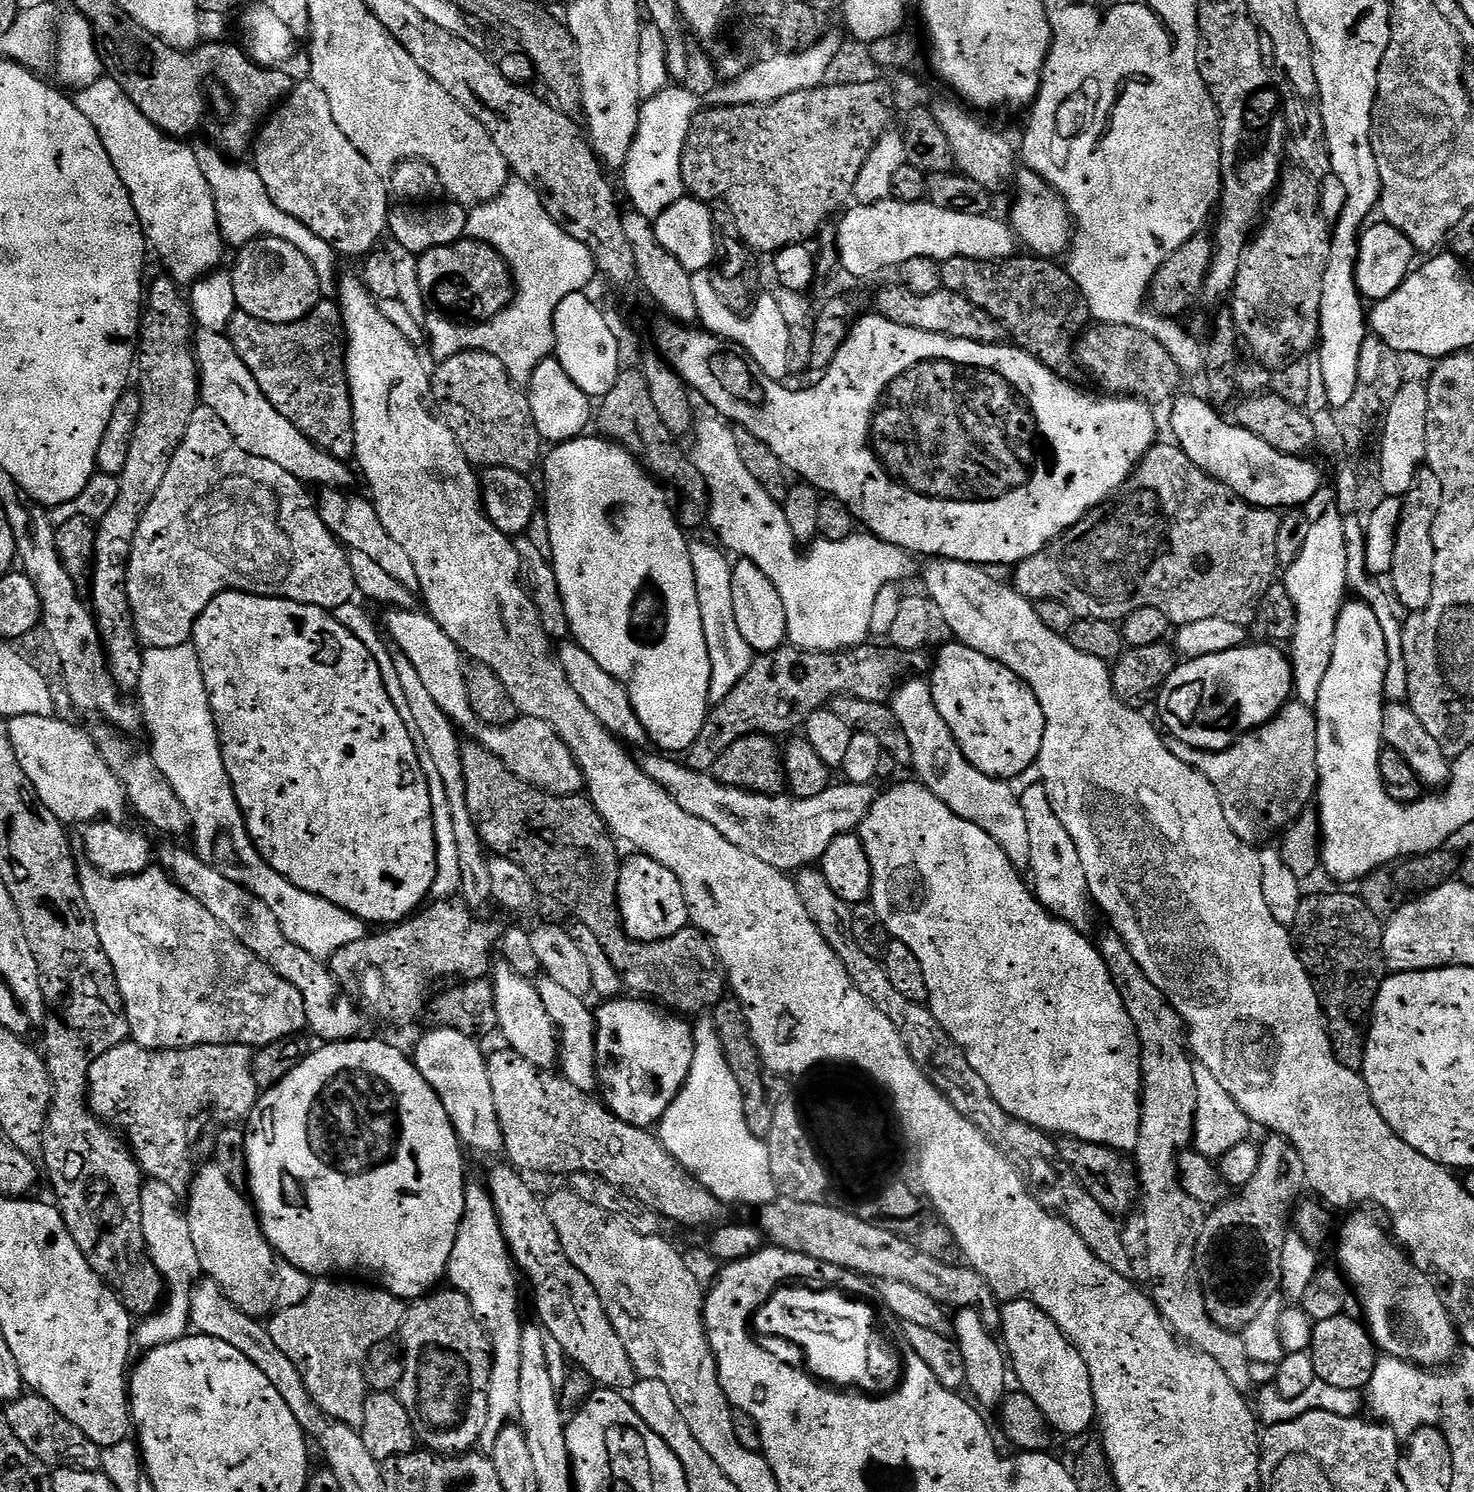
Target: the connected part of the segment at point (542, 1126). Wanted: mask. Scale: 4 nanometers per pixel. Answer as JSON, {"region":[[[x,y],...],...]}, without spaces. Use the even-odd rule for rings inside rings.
{"region":[[[500,1046],[496,1053],[487,1057],[488,1073],[490,1074],[490,1086],[494,1089],[494,1110],[498,1110],[498,1122],[500,1129],[504,1135],[504,1152],[509,1156],[511,1167],[519,1170],[521,1173],[536,1170],[551,1172],[557,1178],[567,1178],[574,1172],[585,1172],[591,1176],[601,1176],[607,1184],[612,1184],[616,1188],[622,1188],[625,1192],[636,1197],[640,1203],[645,1204],[648,1208],[653,1208],[661,1218],[665,1221],[673,1220],[676,1224],[712,1224],[715,1225],[723,1212],[726,1212],[725,1205],[720,1203],[710,1190],[706,1190],[706,1186],[702,1186],[694,1176],[691,1176],[679,1162],[670,1155],[664,1148],[664,1141],[658,1135],[651,1136],[653,1133],[647,1128],[638,1128],[630,1126],[626,1122],[622,1122],[622,1118],[618,1118],[613,1112],[608,1111],[608,1105],[603,1099],[597,1098],[592,1092],[584,1092],[578,1086],[574,1086],[562,1074],[553,1074],[551,1071],[534,1066],[534,1062],[526,1062],[526,1058],[522,1058],[522,1054],[518,1054],[514,1049],[507,1046]]]}

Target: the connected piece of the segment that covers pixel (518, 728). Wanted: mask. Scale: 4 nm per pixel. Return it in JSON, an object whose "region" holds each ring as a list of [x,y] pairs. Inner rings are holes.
{"region":[[[520,716],[512,724],[500,727],[480,726],[474,736],[475,743],[482,745],[490,754],[494,754],[522,782],[533,784],[544,792],[553,792],[555,796],[575,796],[585,787],[584,775],[576,765],[574,754],[558,738],[558,734],[549,724],[538,718]]]}

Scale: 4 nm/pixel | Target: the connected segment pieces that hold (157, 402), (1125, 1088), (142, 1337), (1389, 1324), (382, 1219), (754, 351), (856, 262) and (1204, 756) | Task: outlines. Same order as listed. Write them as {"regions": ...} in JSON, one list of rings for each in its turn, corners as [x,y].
{"regions":[[[[175,280],[151,281],[146,292],[146,307],[140,321],[138,341],[138,380],[142,410],[134,438],[130,442],[130,455],[126,457],[126,470],[118,477],[118,499],[106,518],[98,521],[96,530],[96,556],[92,560],[90,581],[90,607],[100,631],[100,642],[108,655],[108,668],[121,693],[132,694],[139,689],[142,678],[144,652],[136,634],[136,621],[128,597],[128,563],[132,543],[144,511],[150,506],[178,446],[186,438],[190,418],[201,403],[200,372],[196,369],[194,347],[194,321],[189,301]]],[[[911,783],[896,784],[889,792],[881,791],[858,827],[858,835],[866,850],[866,858],[870,858],[872,908],[878,918],[882,918],[889,937],[914,950],[914,958],[918,958],[922,974],[926,974],[927,1007],[932,1009],[934,1018],[938,1018],[942,1030],[946,1030],[946,1034],[950,1034],[952,1041],[964,1051],[966,1062],[974,1066],[975,1073],[986,1082],[990,1094],[1006,1114],[1040,1128],[1044,1133],[1060,1132],[1061,1137],[1077,1136],[1091,1144],[1117,1148],[1125,1154],[1135,1153],[1140,1129],[1140,1043],[1134,1022],[1130,1022],[1130,1014],[1110,978],[1110,970],[1100,957],[1099,947],[1093,941],[1091,944],[1081,929],[1071,928],[1067,922],[1056,919],[1042,907],[1029,881],[1020,877],[1023,876],[1021,869],[1016,868],[1010,858],[1006,858],[1002,846],[998,846],[998,842],[994,842],[986,830],[974,826],[974,822],[966,822],[966,818],[958,818],[958,814],[954,814],[946,802],[938,799],[923,784]]],[[[149,1179],[140,1189],[142,1198],[142,1232],[154,1266],[162,1274],[166,1289],[166,1299],[161,1307],[150,1316],[145,1316],[135,1325],[134,1344],[137,1349],[147,1350],[181,1340],[189,1335],[192,1319],[190,1302],[192,1289],[201,1279],[198,1250],[194,1250],[194,1238],[190,1234],[190,1222],[185,1209],[178,1201],[178,1194],[162,1182]]],[[[1353,1211],[1353,1216],[1345,1222],[1344,1229],[1340,1232],[1336,1256],[1340,1259],[1338,1267],[1346,1277],[1355,1299],[1356,1296],[1360,1299],[1360,1308],[1364,1311],[1362,1320],[1372,1335],[1373,1344],[1383,1355],[1402,1358],[1406,1362],[1417,1364],[1419,1368],[1436,1370],[1451,1365],[1457,1355],[1458,1328],[1455,1323],[1452,1325],[1452,1316],[1448,1313],[1439,1290],[1432,1285],[1433,1277],[1425,1269],[1417,1268],[1412,1263],[1408,1253],[1396,1243],[1385,1225],[1383,1228],[1374,1217],[1367,1216],[1364,1212],[1367,1211]]],[[[364,1039],[321,1043],[317,1052],[316,1049],[309,1051],[308,1057],[297,1068],[290,1070],[290,1074],[286,1074],[282,1082],[267,1089],[257,1099],[256,1109],[246,1124],[248,1188],[260,1218],[260,1229],[272,1245],[272,1251],[283,1263],[292,1264],[313,1278],[344,1274],[340,1272],[361,1272],[364,1275],[361,1277],[371,1278],[378,1282],[379,1287],[385,1288],[398,1299],[411,1302],[433,1291],[439,1285],[436,1283],[443,1281],[448,1271],[450,1254],[454,1250],[458,1226],[464,1213],[465,1153],[446,1114],[446,1106],[442,1106],[438,1094],[434,1094],[430,1082],[422,1078],[415,1063],[409,1057],[407,1060],[394,1045],[387,1044],[384,1040]]],[[[708,272],[695,273],[692,278],[692,286],[694,302],[698,302],[699,323],[702,325],[703,331],[710,332],[714,336],[721,336],[723,340],[736,344],[771,380],[784,382],[789,379],[791,328],[782,318],[781,307],[774,302],[773,298],[765,294],[757,295],[754,300],[756,305],[752,304],[747,309],[748,318],[746,318],[731,303],[724,301],[718,291],[714,290],[712,277]]],[[[891,198],[877,204],[856,204],[839,217],[840,225],[834,228],[838,264],[852,276],[876,276],[883,268],[895,269],[902,262],[910,262],[910,258],[930,258],[941,262],[959,256],[975,260],[1010,260],[1017,255],[1018,241],[1011,227],[1005,221],[1003,224],[994,217],[992,214],[975,216],[965,212],[942,210],[930,202],[907,204]]],[[[1289,702],[1284,709],[1270,722],[1261,728],[1255,728],[1240,737],[1221,752],[1203,752],[1201,748],[1191,748],[1188,744],[1169,739],[1167,741],[1170,754],[1174,758],[1182,758],[1196,771],[1202,773],[1218,790],[1222,802],[1222,814],[1226,814],[1226,822],[1230,822],[1230,830],[1242,838],[1242,842],[1253,846],[1264,846],[1275,841],[1288,825],[1295,822],[1313,803],[1318,792],[1318,726],[1316,713],[1311,707],[1299,702]]]]}

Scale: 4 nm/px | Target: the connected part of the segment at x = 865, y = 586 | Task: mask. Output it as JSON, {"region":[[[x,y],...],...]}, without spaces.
{"region":[[[697,419],[690,436],[690,459],[704,477],[704,486],[712,499],[710,528],[720,535],[719,543],[729,553],[737,552],[737,557],[752,560],[754,566],[758,566],[758,570],[762,570],[762,574],[774,582],[778,594],[782,594],[782,606],[786,606],[787,643],[794,648],[804,648],[807,652],[843,652],[846,648],[856,648],[865,643],[870,636],[870,609],[874,606],[874,598],[878,598],[878,590],[888,584],[899,585],[900,580],[906,579],[912,572],[913,557],[903,548],[887,544],[871,534],[854,534],[845,540],[820,538],[807,549],[808,556],[799,556],[792,549],[794,541],[790,526],[786,526],[786,514],[781,501],[775,500],[760,485],[759,478],[748,469],[740,453],[740,444],[736,441],[737,433],[723,419],[711,419]]]}

